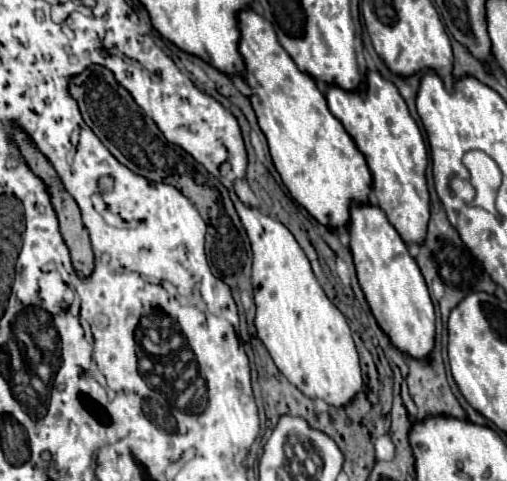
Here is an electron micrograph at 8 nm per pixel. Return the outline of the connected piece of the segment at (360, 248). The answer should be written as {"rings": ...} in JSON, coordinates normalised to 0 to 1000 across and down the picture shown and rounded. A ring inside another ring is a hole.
{"rings":[[[694,424],[686,486],[706,586],[750,682],[769,699],[785,728],[828,748],[844,744],[856,719],[856,636],[836,574],[809,532],[801,503],[765,462],[753,432],[734,424]]]}

